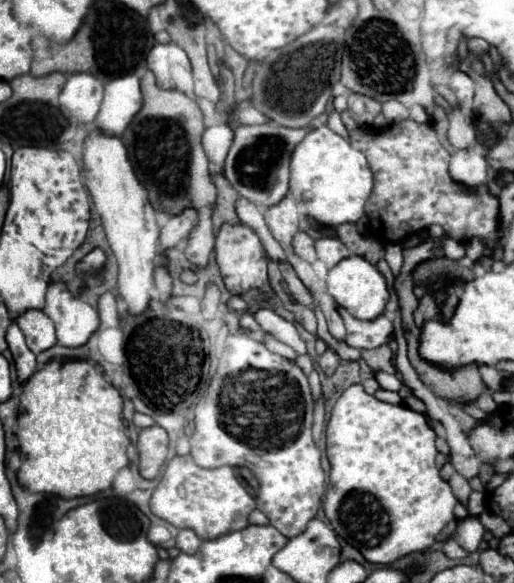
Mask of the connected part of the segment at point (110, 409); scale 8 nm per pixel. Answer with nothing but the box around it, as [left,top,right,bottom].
[18,360,130,498]

